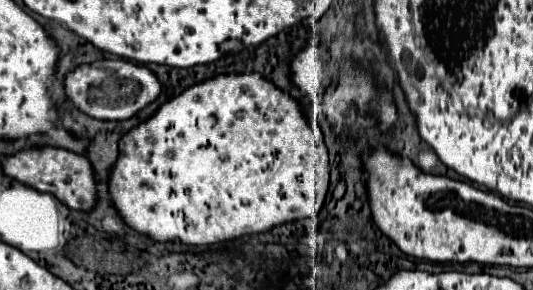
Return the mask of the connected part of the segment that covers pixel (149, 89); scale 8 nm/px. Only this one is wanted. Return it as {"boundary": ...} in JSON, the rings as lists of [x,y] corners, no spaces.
{"boundary":[[[124,59],[94,61],[90,65],[78,65],[74,71],[66,73],[64,91],[70,103],[82,113],[94,119],[120,121],[120,119],[130,119],[136,111],[152,103],[160,93],[160,81],[144,65],[136,65]]]}

